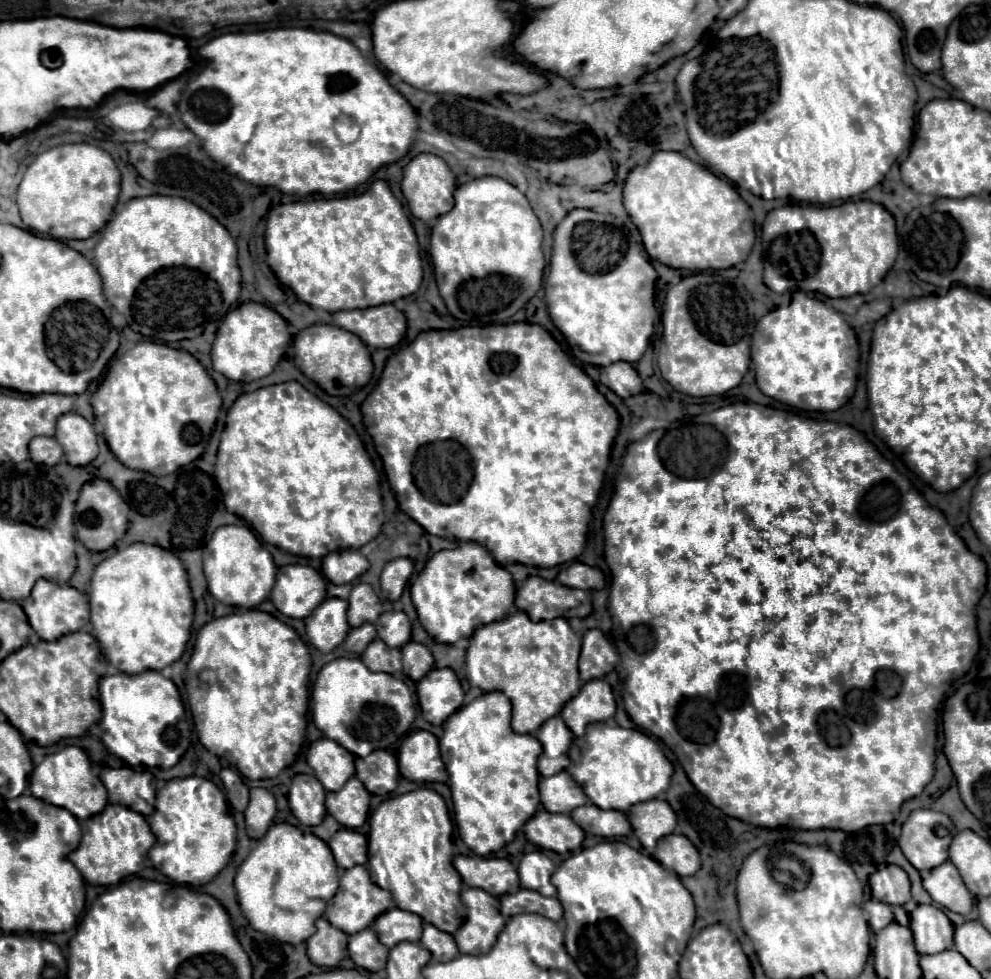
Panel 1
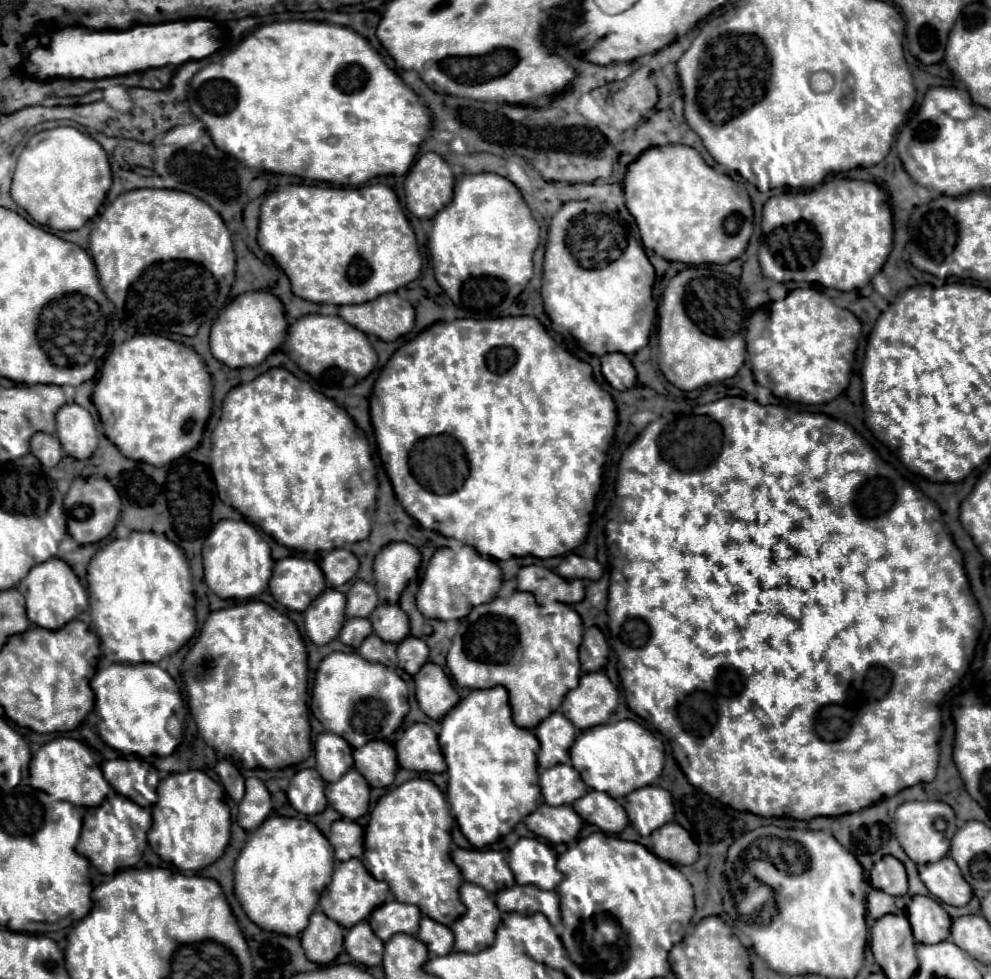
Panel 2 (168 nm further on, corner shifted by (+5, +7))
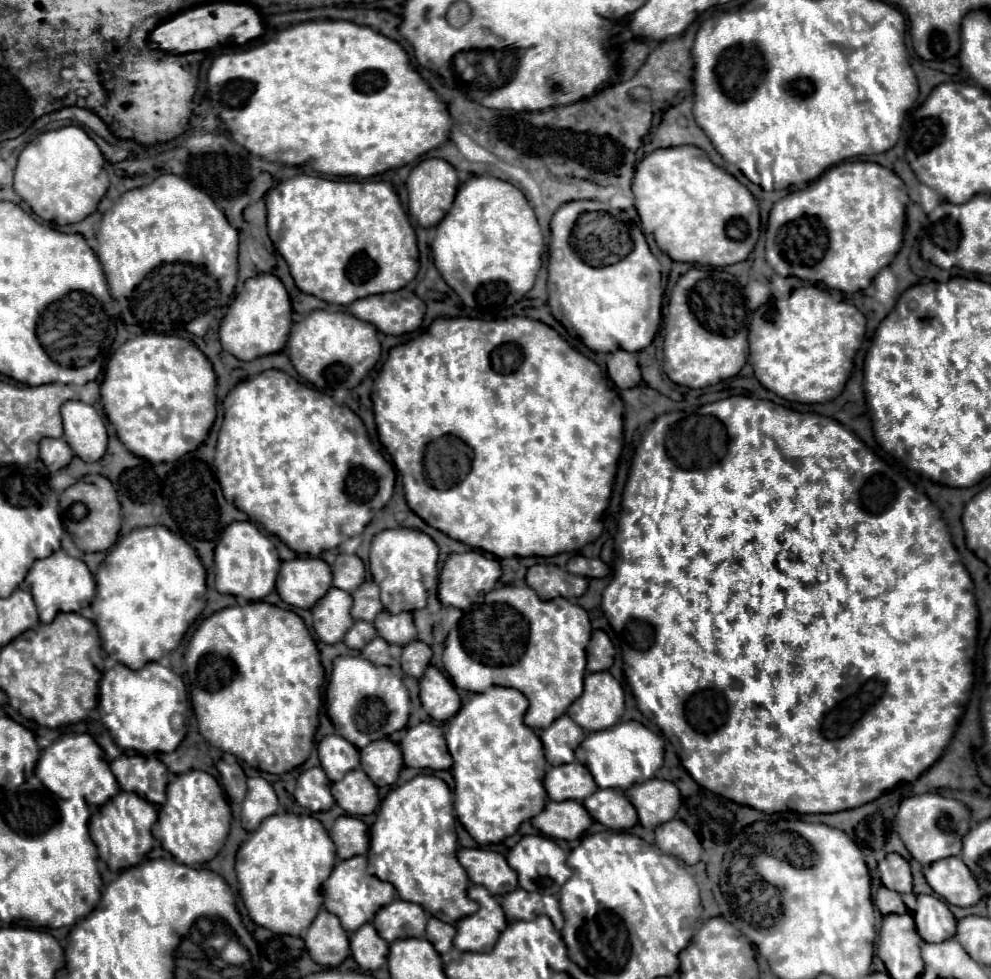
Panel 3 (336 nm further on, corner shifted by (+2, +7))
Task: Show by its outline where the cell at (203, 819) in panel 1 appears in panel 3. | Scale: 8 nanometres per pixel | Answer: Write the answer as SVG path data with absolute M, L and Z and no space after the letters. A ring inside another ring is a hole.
M189 771L173 779L173 807L169 803L161 805L159 819L151 831L161 847L179 863L195 865L211 861L221 851L229 835L229 825L231 809L215 777L205 771Z

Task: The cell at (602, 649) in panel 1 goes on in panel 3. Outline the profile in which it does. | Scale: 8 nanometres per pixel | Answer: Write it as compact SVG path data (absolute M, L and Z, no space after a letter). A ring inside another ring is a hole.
M595 631L587 645L587 671L607 671L613 665L613 644L603 631Z

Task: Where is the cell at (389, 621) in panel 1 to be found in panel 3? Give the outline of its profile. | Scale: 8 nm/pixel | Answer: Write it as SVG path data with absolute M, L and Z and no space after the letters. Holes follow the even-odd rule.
M381 611L375 621L373 621L377 635L383 637L389 643L395 645L407 645L417 637L415 625L413 625L413 615L411 613L389 613Z

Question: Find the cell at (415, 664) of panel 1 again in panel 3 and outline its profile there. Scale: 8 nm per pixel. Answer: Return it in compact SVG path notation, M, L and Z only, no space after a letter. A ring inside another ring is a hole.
M411 641L409 645L403 647L403 657L401 657L401 669L411 675L411 677L421 677L423 671L427 669L431 661L431 647L425 645L423 641Z

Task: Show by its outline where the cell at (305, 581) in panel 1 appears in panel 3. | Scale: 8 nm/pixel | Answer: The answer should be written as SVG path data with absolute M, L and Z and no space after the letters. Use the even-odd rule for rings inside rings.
M313 557L283 561L281 573L277 575L277 593L279 593L279 597L287 605L299 607L299 609L311 609L321 597L325 597L329 587L331 587L331 567L325 561L313 559Z

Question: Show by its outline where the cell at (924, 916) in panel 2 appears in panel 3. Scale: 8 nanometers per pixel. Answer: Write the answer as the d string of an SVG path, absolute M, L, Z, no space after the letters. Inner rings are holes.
M917 895L917 909L913 911L917 933L927 943L941 943L955 937L957 921L949 907L933 895Z

